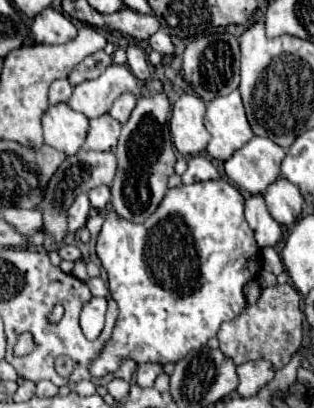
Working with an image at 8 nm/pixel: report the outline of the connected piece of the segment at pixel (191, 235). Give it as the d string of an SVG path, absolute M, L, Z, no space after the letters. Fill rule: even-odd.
M215 179L169 189L157 211L145 223L133 223L109 211L97 237L95 253L107 271L111 299L119 305L119 317L111 339L89 365L93 377L115 373L125 359L133 359L137 365L177 363L189 351L205 347L217 335L223 321L233 321L243 313L247 307L243 287L261 271L261 249L243 217L243 207L245 199L239 189L225 179Z

